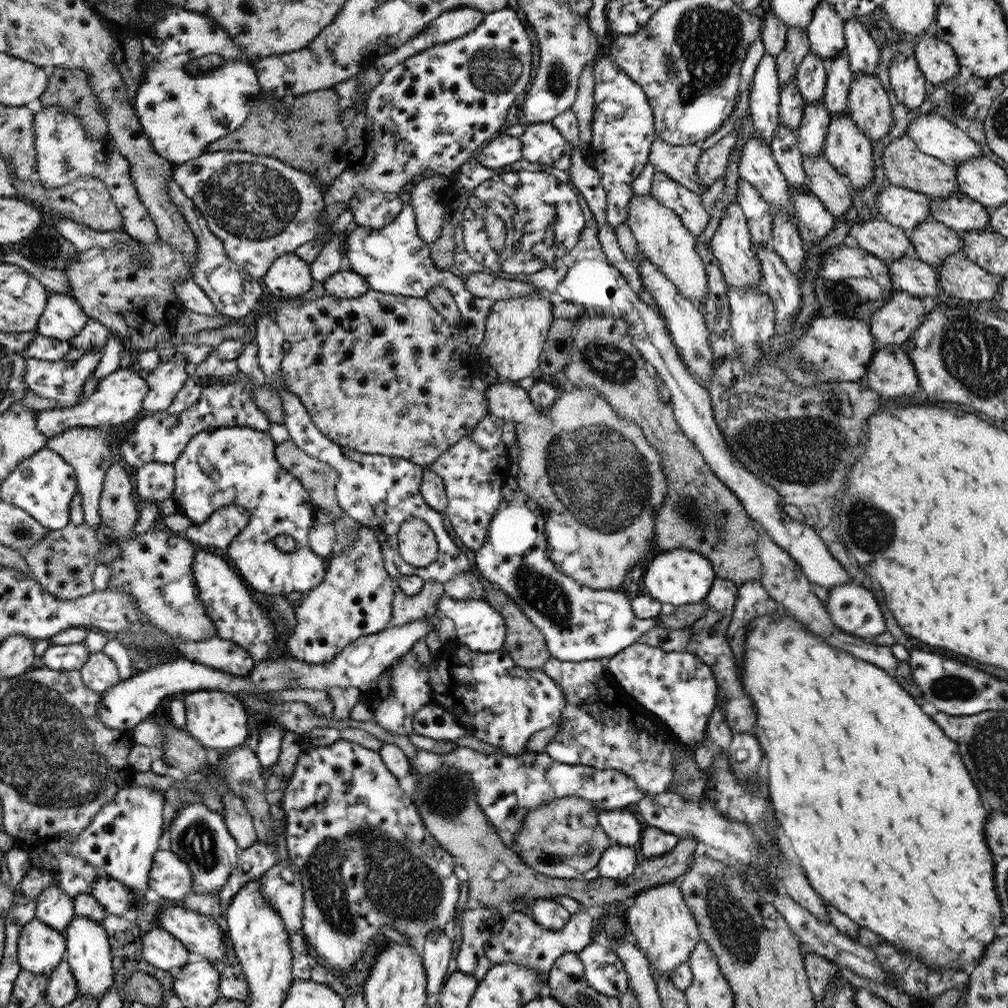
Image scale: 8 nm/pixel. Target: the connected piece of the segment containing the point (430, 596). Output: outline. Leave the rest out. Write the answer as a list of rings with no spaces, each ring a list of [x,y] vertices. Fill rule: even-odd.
[[[393,579],[394,600],[392,605],[392,620],[389,627],[410,623],[424,617],[436,617],[440,613],[440,597],[444,595],[444,583],[438,581],[425,581],[422,590],[408,596],[400,587],[398,579]]]

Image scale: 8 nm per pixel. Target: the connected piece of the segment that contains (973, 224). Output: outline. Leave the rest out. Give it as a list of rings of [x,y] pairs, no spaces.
[[[962,191],[942,200],[931,199],[930,209],[933,219],[958,234],[992,230],[988,208]]]

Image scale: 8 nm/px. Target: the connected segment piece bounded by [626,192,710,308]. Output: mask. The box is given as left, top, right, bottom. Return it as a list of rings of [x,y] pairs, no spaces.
[[[632,192],[630,204],[628,204],[628,221],[640,252],[658,266],[658,270],[676,286],[676,290],[692,301],[699,308],[704,300],[710,296],[708,289],[708,275],[704,269],[702,257],[696,253],[695,236],[681,222],[681,218],[670,208],[660,204],[649,192],[646,195],[638,195]]]

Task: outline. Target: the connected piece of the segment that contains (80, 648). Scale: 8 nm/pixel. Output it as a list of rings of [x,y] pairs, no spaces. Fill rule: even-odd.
[[[84,643],[52,645],[41,654],[37,665],[50,669],[63,671],[78,671],[86,663],[90,655],[88,647]]]

